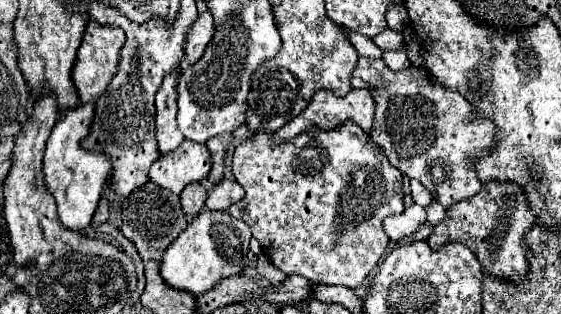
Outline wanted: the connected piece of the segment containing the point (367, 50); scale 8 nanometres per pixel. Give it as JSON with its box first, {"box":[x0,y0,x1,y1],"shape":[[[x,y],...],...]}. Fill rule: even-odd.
{"box":[349,33,383,59],"shape":[[[349,33],[349,41],[353,43],[353,47],[359,51],[359,55],[363,55],[363,57],[373,57],[373,59],[377,59],[377,57],[381,57],[383,55],[383,51],[373,43],[372,39],[369,37],[365,37],[361,33]]]}

